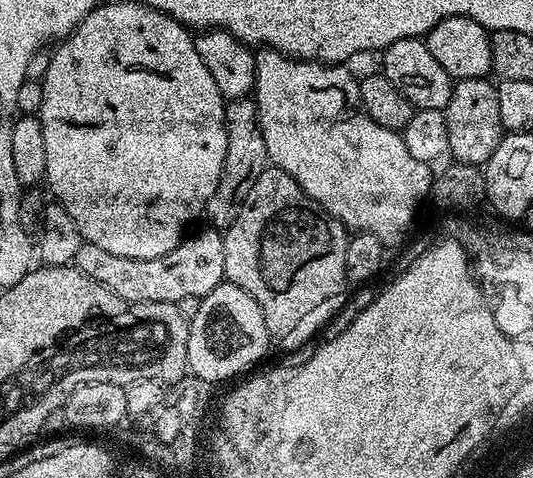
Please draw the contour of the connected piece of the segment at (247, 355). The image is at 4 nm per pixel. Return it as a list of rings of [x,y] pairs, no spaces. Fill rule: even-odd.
[[[225,280],[200,299],[198,313],[188,323],[188,369],[197,374],[201,383],[220,384],[235,374],[243,375],[253,369],[255,362],[263,360],[267,350],[270,339],[266,320],[262,308],[258,308],[258,300],[250,292]]]

